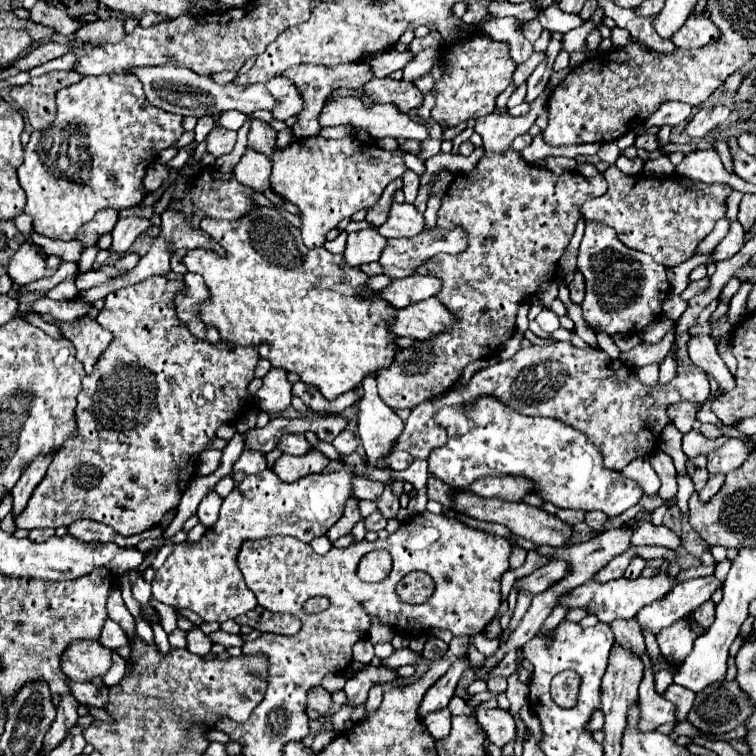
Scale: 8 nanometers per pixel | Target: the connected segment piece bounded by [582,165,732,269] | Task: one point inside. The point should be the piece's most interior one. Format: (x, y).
(666, 217)

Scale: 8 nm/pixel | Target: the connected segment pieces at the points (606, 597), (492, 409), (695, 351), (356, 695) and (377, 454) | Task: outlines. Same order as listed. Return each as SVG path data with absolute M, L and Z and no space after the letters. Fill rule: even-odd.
M660 567L660 573L656 577L638 577L634 581L630 579L614 579L608 583L598 583L598 581L588 581L588 585L580 585L580 589L572 589L572 593L564 593L564 597L560 597L558 605L566 607L566 609L576 609L582 607L588 613L594 613L600 621L610 623L614 619L632 619L636 617L636 613L644 607L650 605L652 601L660 601L660 597L664 597L672 587L676 585L674 577L666 575L666 569Z
M478 397L476 401L470 401L464 407L442 407L436 411L434 421L442 429L446 429L448 441L442 447L432 449L432 455L428 457L428 471L452 489L466 491L480 477L518 475L530 479L534 483L534 493L546 503L552 503L560 509L598 509L608 517L622 515L644 495L642 487L634 479L624 477L620 471L604 467L602 453L596 449L596 445L592 445L592 441L588 441L584 433L576 431L574 427L562 421L554 421L548 417L526 417L522 413L516 413L496 397Z
M694 335L688 341L688 355L694 365L704 369L708 375L712 375L720 383L720 389L724 389L724 393L734 389L736 385L734 377L730 375L726 363L718 355L716 341L710 335Z
M366 665L362 671L358 671L352 679L346 681L344 693L346 693L346 703L354 705L354 713L350 715L350 721L360 721L364 719L366 713L366 697L368 697L368 689L374 683L386 685L396 681L396 673L392 669L384 669L384 667L374 667L374 665Z
M364 377L362 381L364 397L360 401L358 415L358 435L362 447L368 455L368 467L374 467L374 461L388 455L394 449L396 437L404 429L404 421L390 409L376 391L376 377Z

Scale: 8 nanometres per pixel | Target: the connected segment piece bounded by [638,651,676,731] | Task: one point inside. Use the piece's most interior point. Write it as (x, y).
(654, 710)

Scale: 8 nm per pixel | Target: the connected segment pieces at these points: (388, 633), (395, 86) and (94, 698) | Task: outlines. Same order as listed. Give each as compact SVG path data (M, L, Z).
M372 621L372 629L368 631L368 639L372 643L386 643L386 641L392 641L394 637L394 631L388 629L388 625L380 625L378 621Z
M390 77L384 79L372 79L370 83L366 83L364 93L368 97L372 97L376 103L392 103L396 105L402 113L408 113L414 107L422 105L422 95L420 91L414 87L414 83L408 81L394 81Z
M68 681L68 687L72 689L76 701L82 705L104 707L104 703L108 701L108 689L106 687L98 687L94 683L74 683L74 681Z

